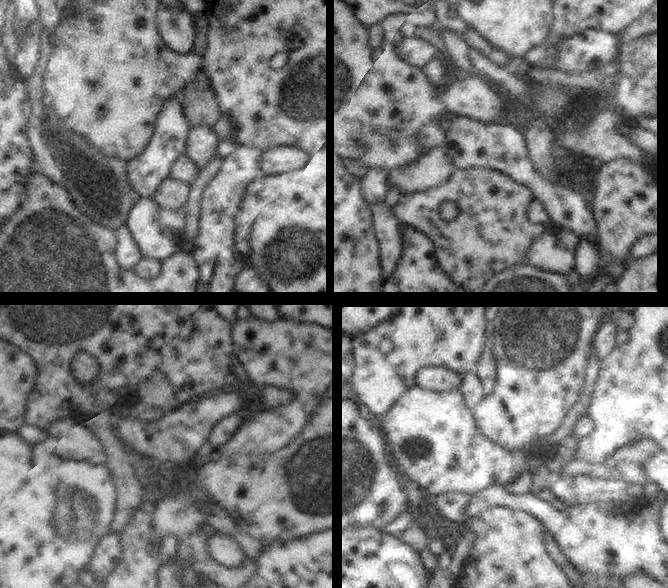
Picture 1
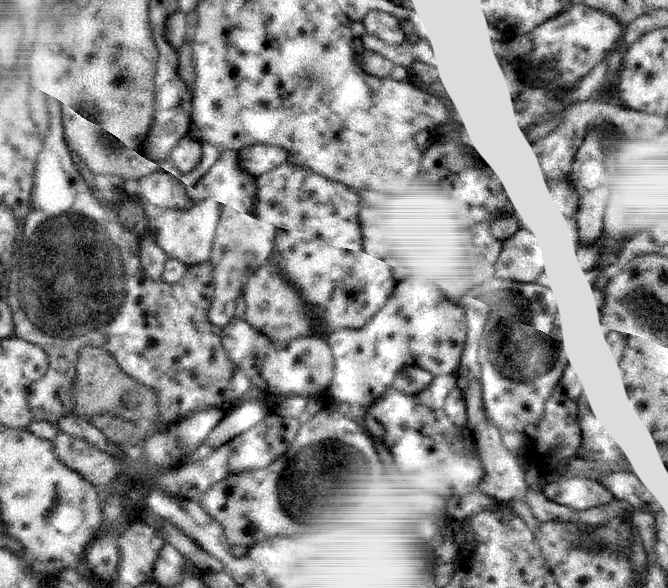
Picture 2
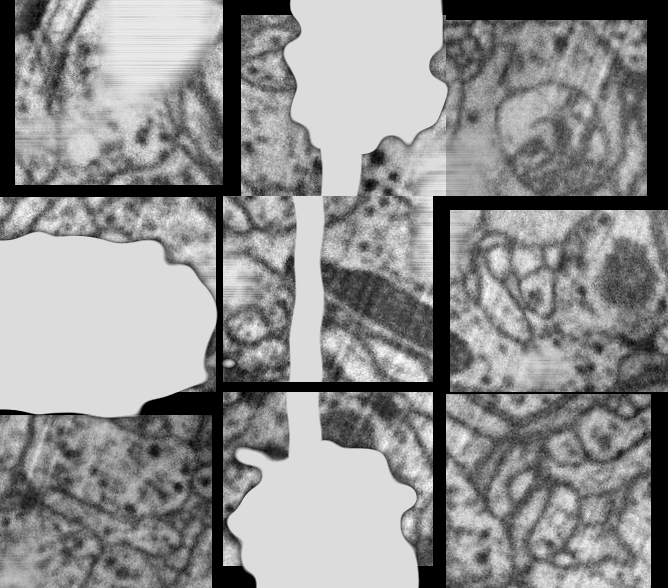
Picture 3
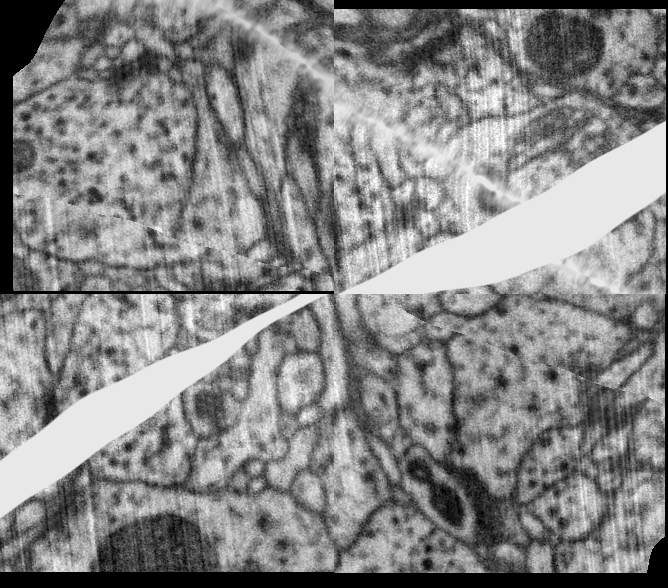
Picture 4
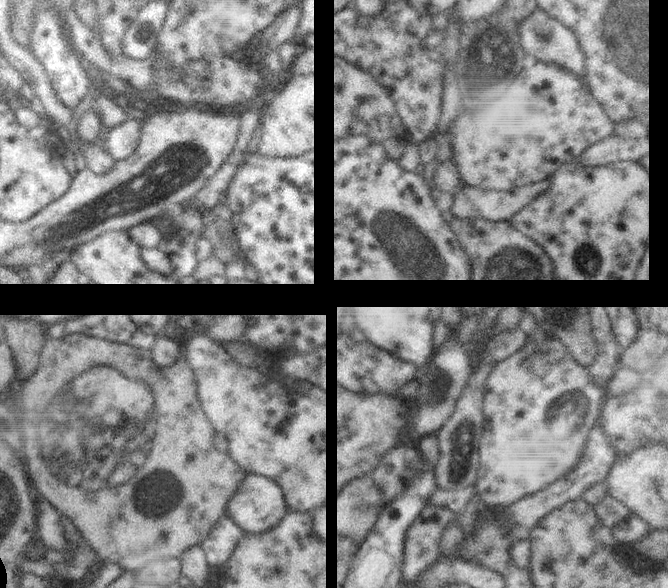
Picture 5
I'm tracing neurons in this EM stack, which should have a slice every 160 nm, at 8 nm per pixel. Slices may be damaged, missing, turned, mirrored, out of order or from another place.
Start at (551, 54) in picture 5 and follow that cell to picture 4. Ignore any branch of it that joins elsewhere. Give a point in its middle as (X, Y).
(255, 432)

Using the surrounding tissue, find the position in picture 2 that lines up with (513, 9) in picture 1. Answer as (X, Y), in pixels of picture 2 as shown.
(529, 0)

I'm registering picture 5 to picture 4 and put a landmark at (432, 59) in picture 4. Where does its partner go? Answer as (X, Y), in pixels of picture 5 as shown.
(50, 0)

